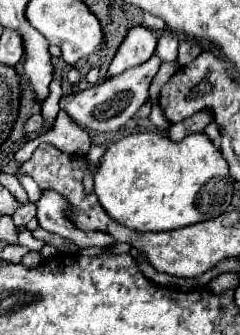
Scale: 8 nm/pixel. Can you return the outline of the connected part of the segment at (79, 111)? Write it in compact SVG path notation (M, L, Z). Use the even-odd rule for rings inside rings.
M153 54L145 64L137 66L137 68L131 68L113 78L107 78L105 82L91 86L79 94L63 96L61 110L65 110L85 130L97 130L97 132L119 130L149 98L149 84L153 80L153 76L157 74L159 66L161 66L161 60L157 58L157 54Z

